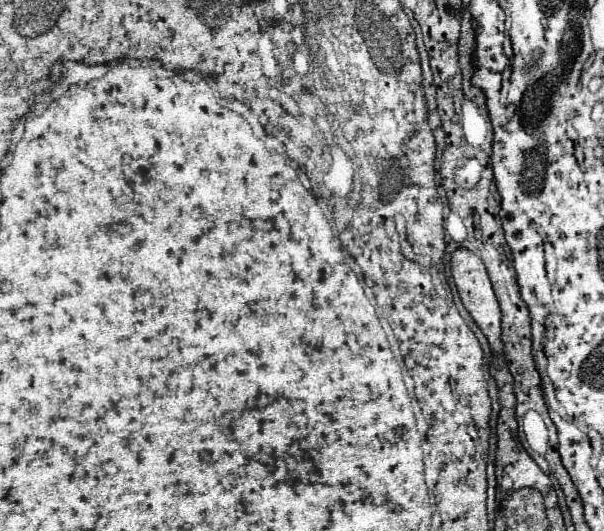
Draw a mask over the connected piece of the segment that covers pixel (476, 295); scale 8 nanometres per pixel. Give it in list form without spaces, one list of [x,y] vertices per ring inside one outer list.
[[[455,249],[451,255],[451,273],[453,273],[455,285],[457,285],[457,291],[459,291],[459,297],[465,309],[471,313],[473,321],[479,325],[483,335],[489,339],[493,353],[503,353],[503,343],[499,339],[501,337],[501,309],[497,305],[497,297],[493,295],[493,287],[489,283],[489,275],[487,275],[483,261],[467,249]]]

